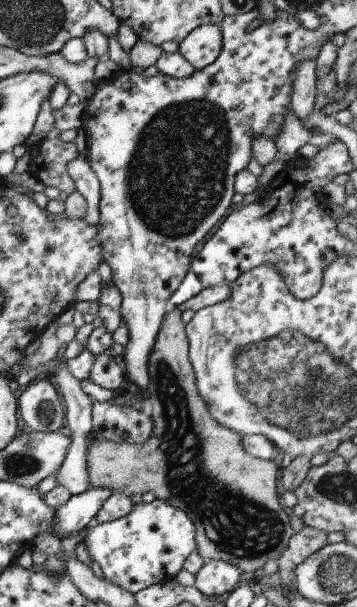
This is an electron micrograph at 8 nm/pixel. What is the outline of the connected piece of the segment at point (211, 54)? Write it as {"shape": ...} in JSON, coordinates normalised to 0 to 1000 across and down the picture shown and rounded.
{"shape":[[[583,38],[538,49],[501,72],[501,87],[546,112],[566,115],[594,105],[616,89],[619,46]]]}

